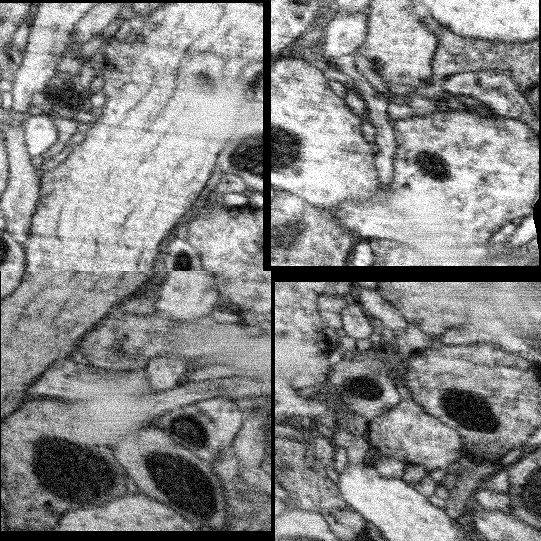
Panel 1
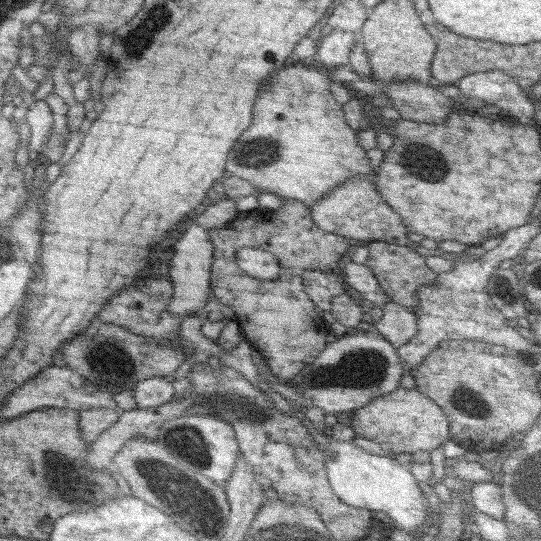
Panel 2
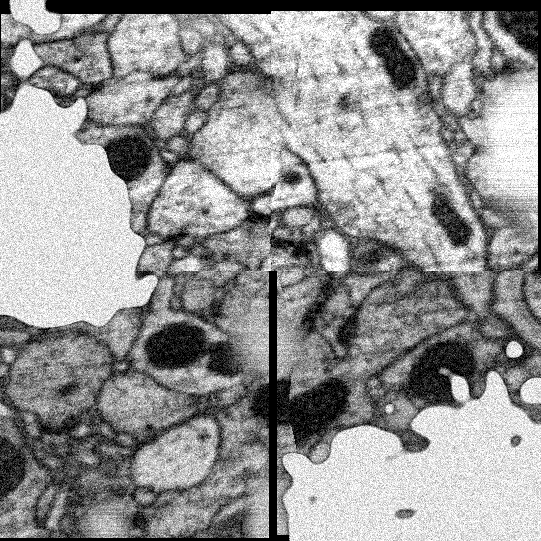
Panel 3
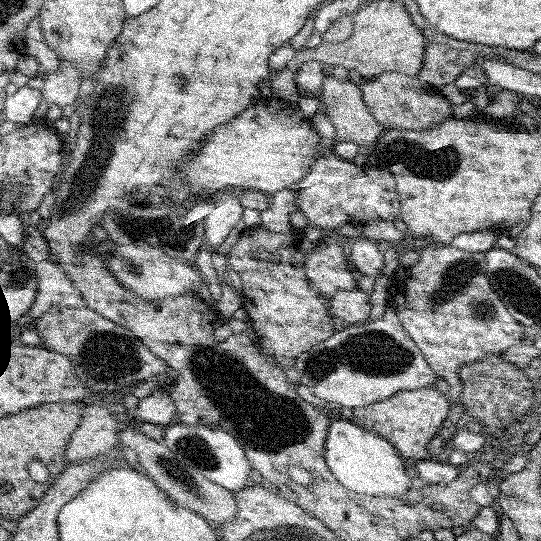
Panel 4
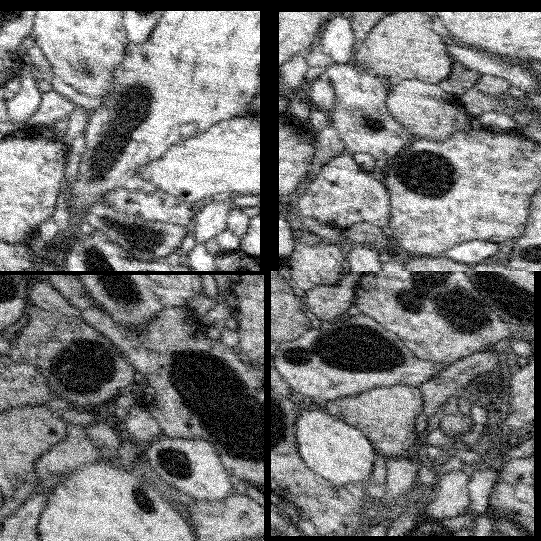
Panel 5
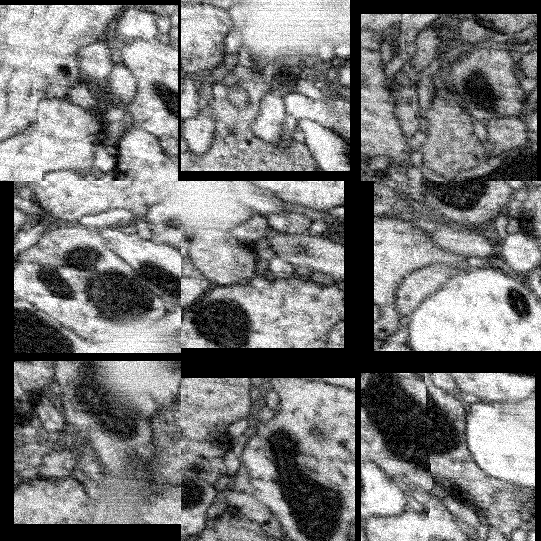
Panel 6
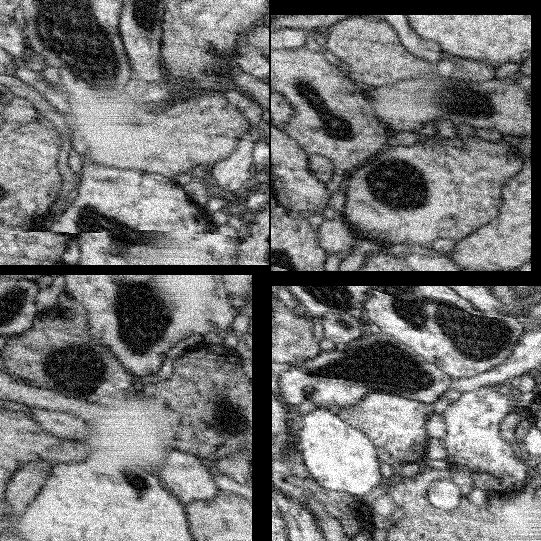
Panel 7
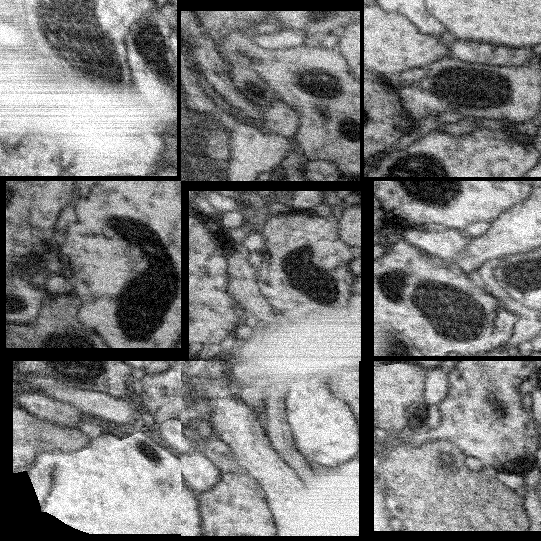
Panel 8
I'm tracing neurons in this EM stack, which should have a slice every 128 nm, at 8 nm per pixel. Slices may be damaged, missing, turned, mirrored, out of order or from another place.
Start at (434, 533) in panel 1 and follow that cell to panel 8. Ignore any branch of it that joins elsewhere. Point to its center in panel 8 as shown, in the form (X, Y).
(325, 430)

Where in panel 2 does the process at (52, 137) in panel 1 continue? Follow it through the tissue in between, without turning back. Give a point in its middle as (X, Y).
(39, 117)

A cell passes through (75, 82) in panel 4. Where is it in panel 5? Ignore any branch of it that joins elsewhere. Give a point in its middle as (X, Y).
(53, 106)

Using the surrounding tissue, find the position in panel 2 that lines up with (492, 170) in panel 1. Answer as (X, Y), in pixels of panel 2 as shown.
(495, 175)

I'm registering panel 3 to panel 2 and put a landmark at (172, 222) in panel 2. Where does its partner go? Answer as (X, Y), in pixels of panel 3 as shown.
(364, 245)

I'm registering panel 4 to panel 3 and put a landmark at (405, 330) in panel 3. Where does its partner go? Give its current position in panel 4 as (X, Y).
(153, 321)

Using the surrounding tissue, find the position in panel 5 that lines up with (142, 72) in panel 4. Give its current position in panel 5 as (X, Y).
(143, 80)

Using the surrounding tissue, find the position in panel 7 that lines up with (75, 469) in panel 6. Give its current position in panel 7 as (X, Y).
(44, 109)

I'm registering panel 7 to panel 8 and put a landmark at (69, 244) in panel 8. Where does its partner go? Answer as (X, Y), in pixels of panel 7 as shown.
(87, 248)

